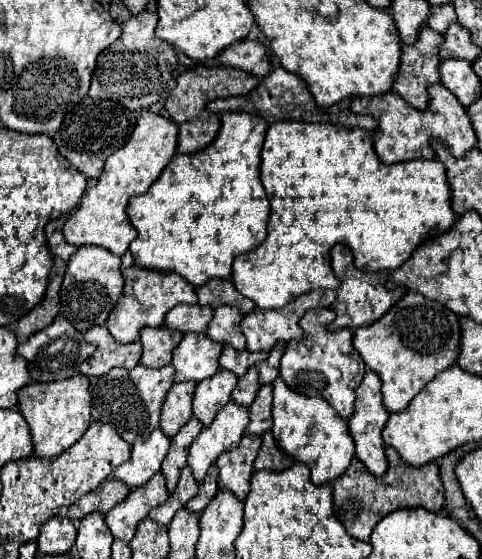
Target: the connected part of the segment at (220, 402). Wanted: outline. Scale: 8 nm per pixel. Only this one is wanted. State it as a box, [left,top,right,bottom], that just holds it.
[193,370,235,426]

